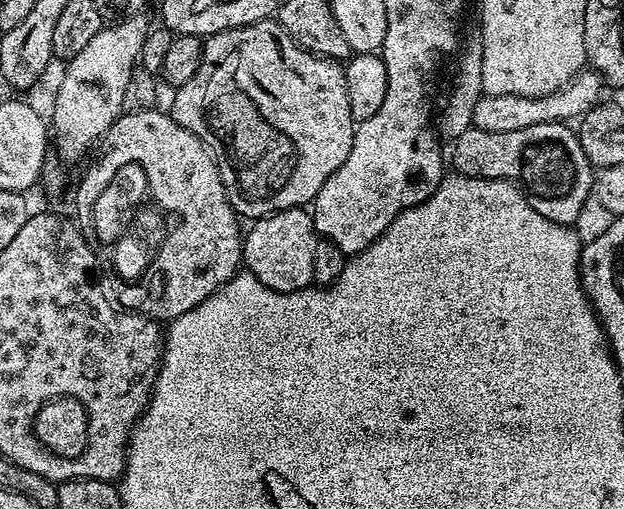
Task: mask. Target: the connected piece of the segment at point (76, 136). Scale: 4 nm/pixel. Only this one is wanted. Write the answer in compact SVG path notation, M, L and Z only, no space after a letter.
M133 16L117 21L115 24L105 25L86 43L86 48L78 52L78 56L67 59L64 75L60 78L60 87L56 90L56 99L52 102L52 118L50 116L50 130L54 135L54 146L60 149L62 157L68 160L76 160L88 149L95 147L103 139L104 135L123 111L123 97L126 84L138 69L140 53L144 38L148 35L149 23L143 22L143 17Z

